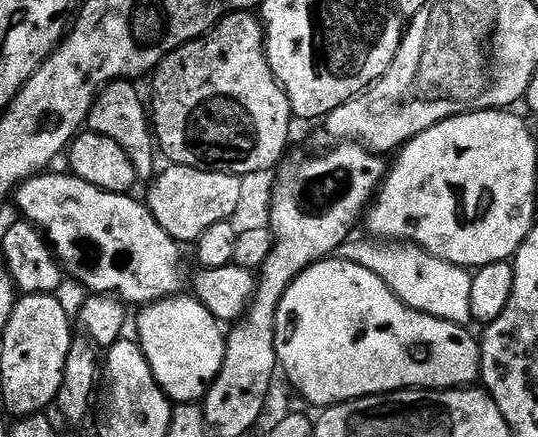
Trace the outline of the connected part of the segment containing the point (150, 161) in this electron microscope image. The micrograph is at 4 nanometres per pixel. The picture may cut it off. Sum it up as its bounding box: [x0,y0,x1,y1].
[86,80,156,179]

